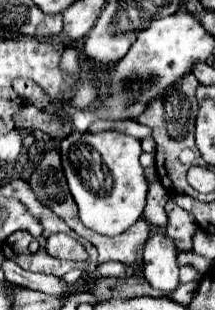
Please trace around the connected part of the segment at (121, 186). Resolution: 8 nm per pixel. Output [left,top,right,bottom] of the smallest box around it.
[66,131,148,237]

